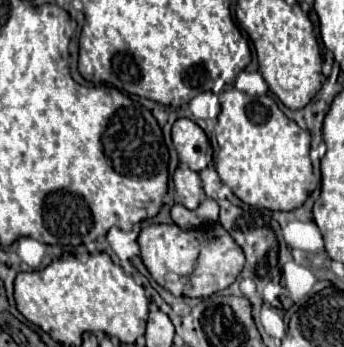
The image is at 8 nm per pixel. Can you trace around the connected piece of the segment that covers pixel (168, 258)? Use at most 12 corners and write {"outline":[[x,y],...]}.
{"outline":[[149,224],[141,258],[175,296],[233,284],[245,254],[219,224]]}

